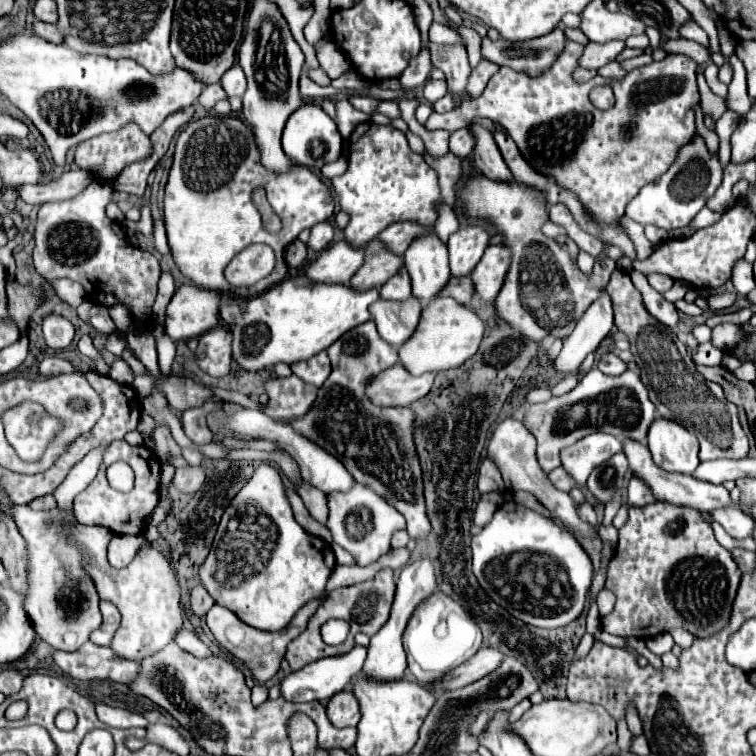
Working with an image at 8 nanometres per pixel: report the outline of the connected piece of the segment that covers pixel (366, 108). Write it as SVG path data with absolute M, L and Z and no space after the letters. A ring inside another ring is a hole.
M349 96L349 102L361 110L361 112L367 112L367 114L373 114L379 106L379 100L373 100L373 98L367 98L367 96Z

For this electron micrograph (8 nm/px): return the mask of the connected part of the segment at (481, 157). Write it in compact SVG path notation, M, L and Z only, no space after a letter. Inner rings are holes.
M471 122L469 128L475 130L473 138L477 138L477 146L473 148L473 154L471 154L475 160L475 166L491 180L503 180L503 182L513 180L513 174L509 172L501 152L497 150L493 134L477 122Z

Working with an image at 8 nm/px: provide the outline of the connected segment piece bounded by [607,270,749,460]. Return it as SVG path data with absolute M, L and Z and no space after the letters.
M615 270L611 274L607 290L613 302L615 326L629 338L629 350L635 356L637 366L641 368L641 380L649 390L649 398L655 404L657 414L683 424L697 436L701 446L701 460L747 458L749 442L739 424L737 406L727 402L719 384L707 382L697 372L687 346L667 326L661 326L661 322L657 322L649 312L645 312L641 294L633 286L629 274Z

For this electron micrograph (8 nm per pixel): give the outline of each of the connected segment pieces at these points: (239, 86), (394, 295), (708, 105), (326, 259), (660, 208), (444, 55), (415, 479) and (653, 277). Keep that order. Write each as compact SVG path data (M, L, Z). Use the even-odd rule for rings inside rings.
M233 64L221 78L221 86L227 96L243 96L245 92L245 74L239 64Z
M401 266L401 270L389 278L389 282L379 290L383 300L407 300L411 296L411 278L405 270L405 266Z
M698 73L697 84L700 93L700 106L704 116L711 116L718 120L727 110L725 100L717 97L709 88L703 73Z
M339 240L305 268L305 278L313 278L313 282L349 282L361 264L363 250L351 248L345 240Z
M695 136L689 144L685 144L679 150L679 156L675 164L653 184L647 184L645 190L641 190L625 208L625 216L631 218L637 224L651 224L663 230L675 230L687 226L695 214L705 206L707 198L713 196L713 192L719 188L723 176L723 168L719 164L717 156L711 156L705 140L701 136Z
M430 41L426 46L431 54L433 66L437 66L439 70L445 72L449 92L453 94L453 98L457 98L457 106L459 106L461 94L465 92L465 86L467 86L467 80L471 74L467 50L463 46L439 46Z
M369 320L343 334L327 348L327 352L333 372L319 388L313 408L303 418L291 420L291 426L339 458L359 484L367 486L399 510L407 520L407 532L411 538L425 538L431 524L425 514L421 466L413 444L415 416L409 408L379 408L365 396L369 378L387 366L397 364L397 350L379 336L375 322Z
M649 274L647 280L649 280L649 284L651 284L657 292L661 292L661 294L665 294L665 292L673 286L673 280L665 278L663 274Z

